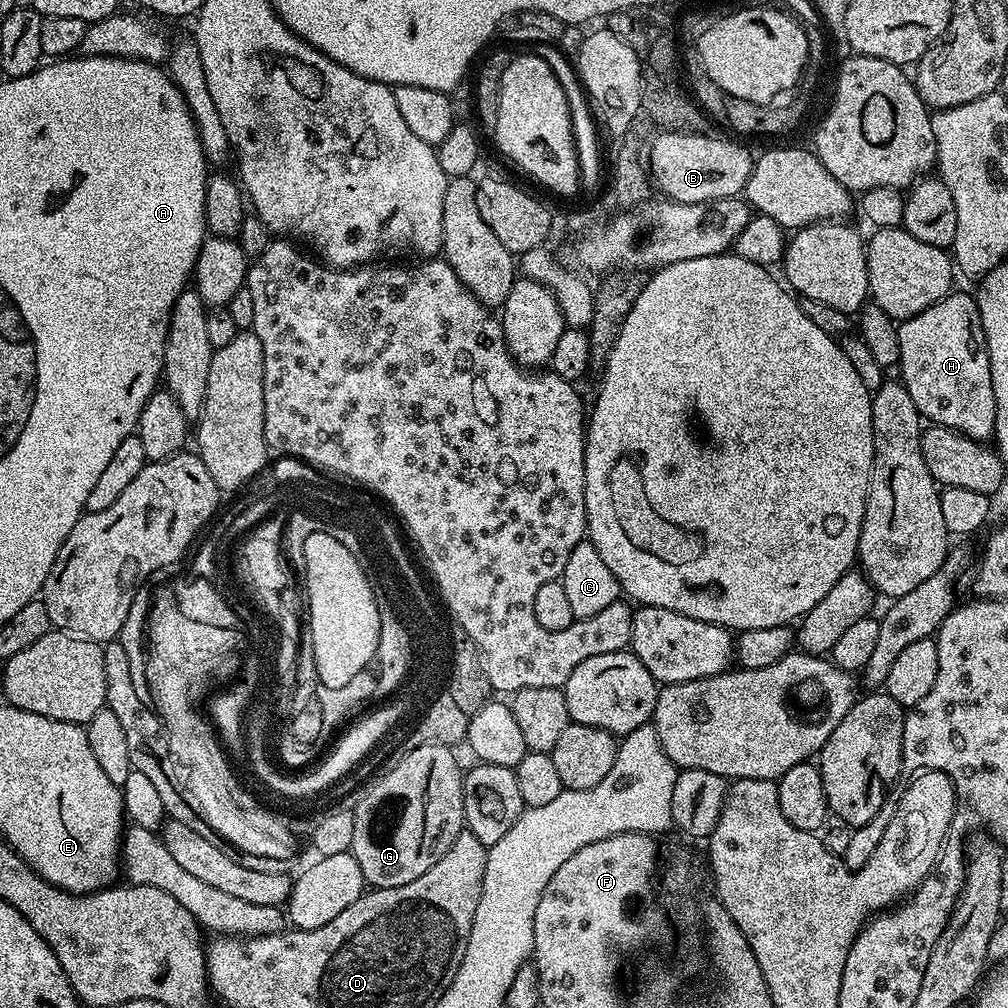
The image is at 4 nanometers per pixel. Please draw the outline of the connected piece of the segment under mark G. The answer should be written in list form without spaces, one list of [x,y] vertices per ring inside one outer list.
[[[426,744],[418,746],[417,749],[410,750],[405,756],[396,760],[397,764],[389,770],[385,776],[380,776],[364,793],[360,796],[360,801],[354,804],[354,842],[352,843],[350,853],[357,860],[358,866],[361,867],[364,875],[365,885],[372,888],[393,888],[394,886],[406,886],[406,882],[414,882],[414,878],[419,878],[421,874],[426,874],[426,870],[430,870],[430,866],[434,866],[438,862],[438,858],[442,858],[442,854],[446,854],[446,850],[450,850],[450,846],[454,842],[454,838],[458,838],[460,832],[465,831],[464,822],[464,799],[462,798],[462,790],[464,789],[464,772],[460,764],[456,761],[455,751],[451,747],[444,744]]]

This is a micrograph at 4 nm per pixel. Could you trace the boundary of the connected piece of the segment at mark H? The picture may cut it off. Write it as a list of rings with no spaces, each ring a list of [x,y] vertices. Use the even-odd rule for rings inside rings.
[[[953,291],[934,302],[934,306],[922,310],[922,314],[899,321],[896,333],[900,343],[899,379],[906,386],[910,398],[914,398],[914,406],[918,406],[921,417],[933,425],[952,428],[972,440],[991,441],[996,430],[996,403],[990,378],[988,339],[982,330],[975,295]]]

